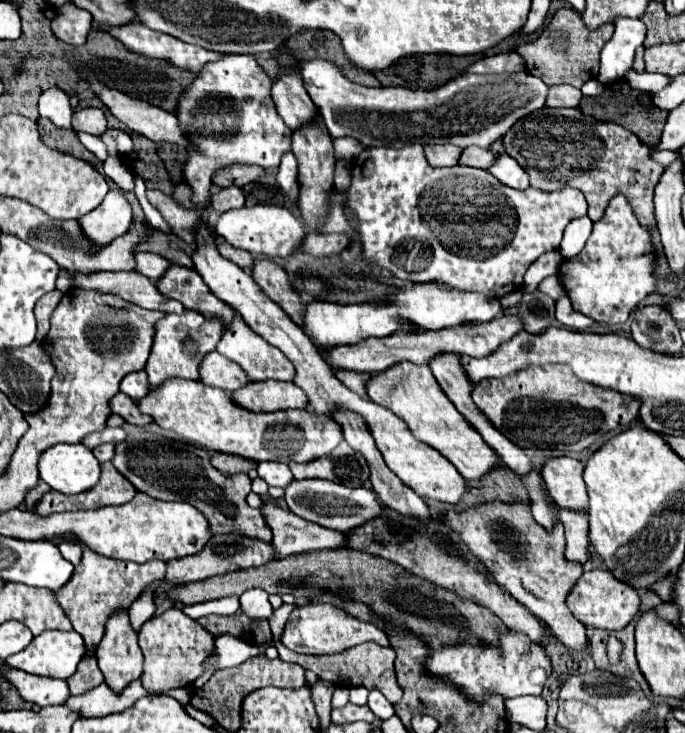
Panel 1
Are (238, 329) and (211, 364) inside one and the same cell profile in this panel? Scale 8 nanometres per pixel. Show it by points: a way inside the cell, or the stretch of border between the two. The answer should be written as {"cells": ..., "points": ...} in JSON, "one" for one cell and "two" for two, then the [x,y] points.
{"cells":"two","points":[[216,351],[219,354],[226,356],[230,361],[236,362],[243,369],[243,372],[245,372],[246,377],[250,380],[250,382]]}

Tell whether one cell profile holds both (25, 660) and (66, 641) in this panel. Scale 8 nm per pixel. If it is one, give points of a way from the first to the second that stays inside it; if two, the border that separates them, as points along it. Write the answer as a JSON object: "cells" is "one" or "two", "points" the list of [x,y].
{"cells":"one","points":[[28,660]]}

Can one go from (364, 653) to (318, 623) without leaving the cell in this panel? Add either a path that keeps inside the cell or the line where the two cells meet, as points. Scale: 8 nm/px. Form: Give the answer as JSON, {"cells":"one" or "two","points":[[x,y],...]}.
{"cells":"two","points":[[286,646],[289,650],[299,654],[340,655],[342,651],[354,648],[365,642],[376,642],[379,646],[384,647],[389,647],[390,645]]}

